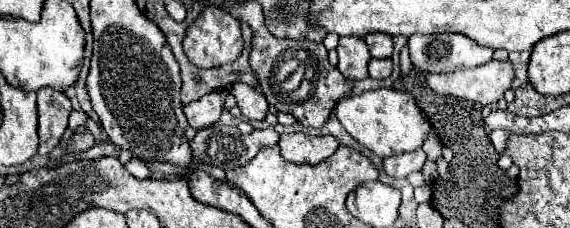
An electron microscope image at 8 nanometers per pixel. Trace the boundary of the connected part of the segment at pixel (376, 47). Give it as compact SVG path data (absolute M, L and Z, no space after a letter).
M369 33L365 35L365 43L369 45L369 51L377 59L387 59L393 53L393 41L385 33Z

